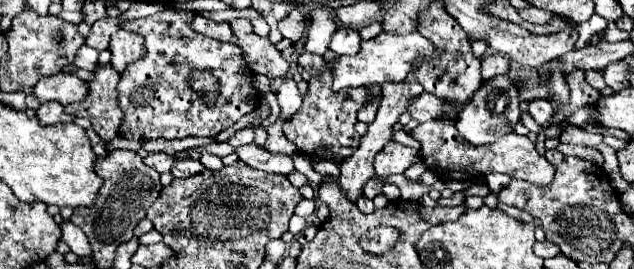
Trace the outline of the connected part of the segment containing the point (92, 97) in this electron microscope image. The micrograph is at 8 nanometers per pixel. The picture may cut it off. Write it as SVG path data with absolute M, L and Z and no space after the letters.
M97 68L95 80L89 82L89 96L83 102L65 106L67 114L87 118L93 124L93 130L101 136L101 140L109 142L117 136L117 130L123 120L123 110L117 104L117 82L119 74L111 68Z

